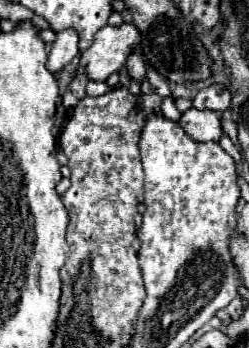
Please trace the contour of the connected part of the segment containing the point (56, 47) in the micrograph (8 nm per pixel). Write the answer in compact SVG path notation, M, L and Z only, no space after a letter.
M65 29L59 31L55 41L51 43L51 53L47 59L47 69L51 73L59 73L65 65L69 65L73 61L73 57L79 55L79 47L77 47L77 33L75 29Z

